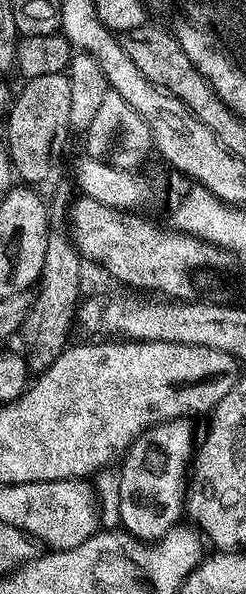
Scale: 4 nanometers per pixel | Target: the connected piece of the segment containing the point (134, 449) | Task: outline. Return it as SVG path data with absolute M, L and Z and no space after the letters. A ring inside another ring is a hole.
M173 418L156 423L146 428L133 443L130 444L121 460L122 467L118 471L120 477L120 524L137 539L153 541L161 539L171 527L184 515L184 504L188 499L188 468L192 463L192 447L194 431L186 424L185 418Z

